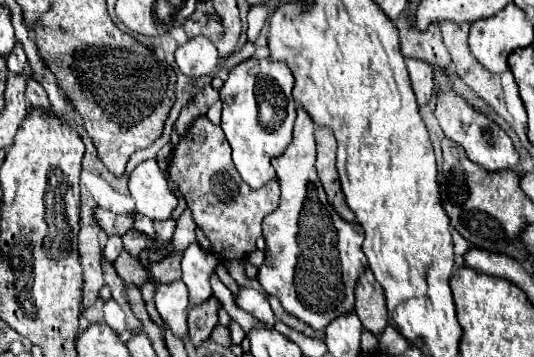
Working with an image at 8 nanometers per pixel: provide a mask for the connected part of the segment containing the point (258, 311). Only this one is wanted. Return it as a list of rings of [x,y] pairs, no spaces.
[[[240,287],[240,293],[236,293],[234,297],[236,305],[248,313],[252,313],[254,317],[258,317],[264,323],[274,323],[274,313],[266,301],[266,297],[262,293],[258,293],[252,287]]]

